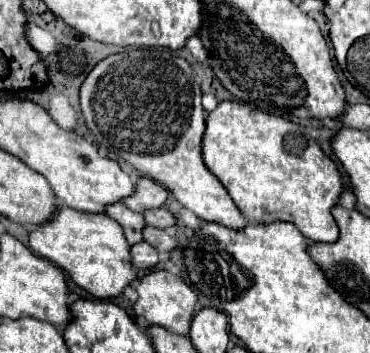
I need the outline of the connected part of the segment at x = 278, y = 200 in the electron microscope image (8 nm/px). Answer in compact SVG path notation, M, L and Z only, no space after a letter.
M224 100L206 116L202 160L224 184L246 222L288 220L312 242L334 242L338 238L330 210L344 184L336 164L300 124L242 102Z

